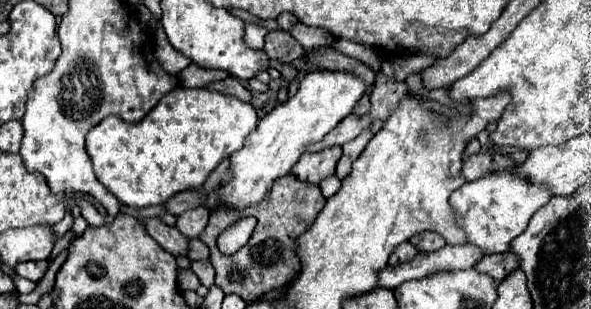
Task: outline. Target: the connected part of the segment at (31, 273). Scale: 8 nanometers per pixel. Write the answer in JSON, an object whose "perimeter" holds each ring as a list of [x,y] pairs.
{"perimeter":[[[26,261],[16,267],[16,273],[20,277],[26,277],[26,279],[38,283],[44,277],[46,269],[48,269],[48,261]]]}

